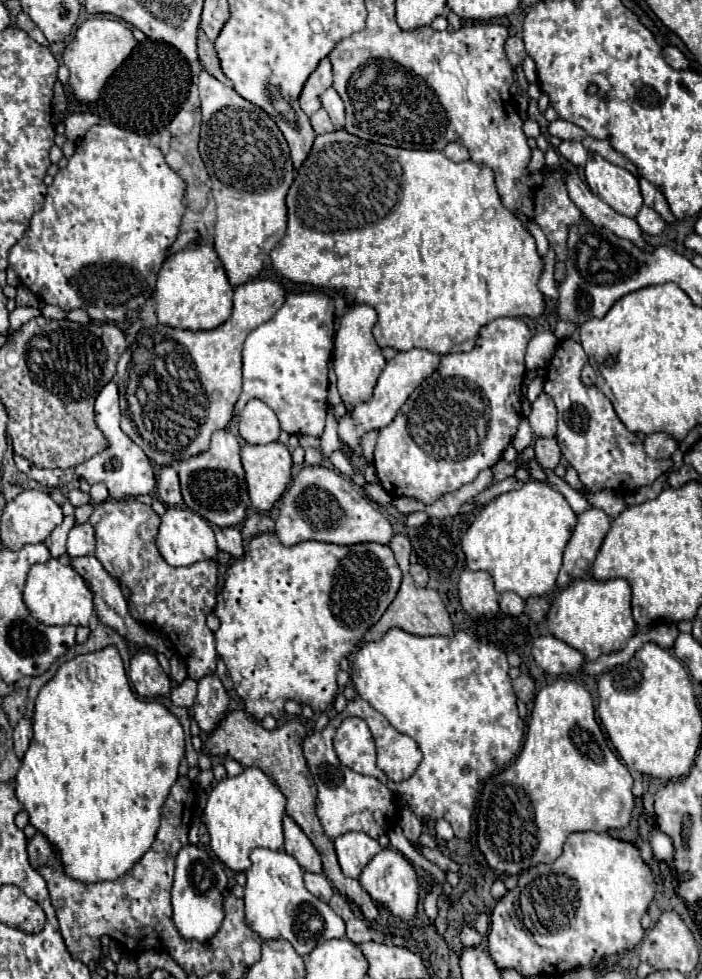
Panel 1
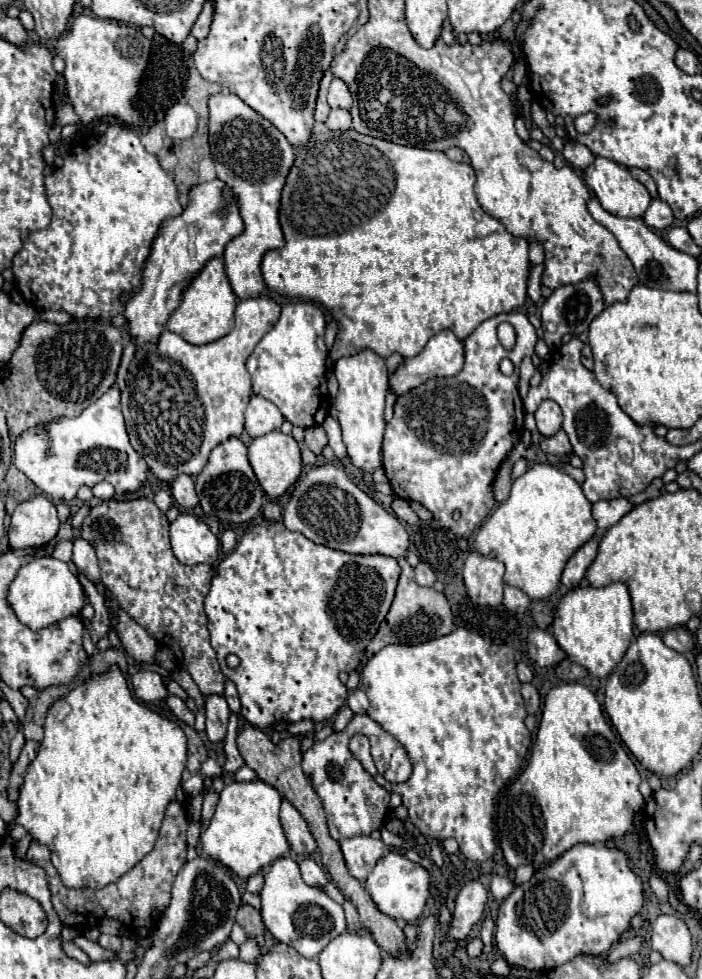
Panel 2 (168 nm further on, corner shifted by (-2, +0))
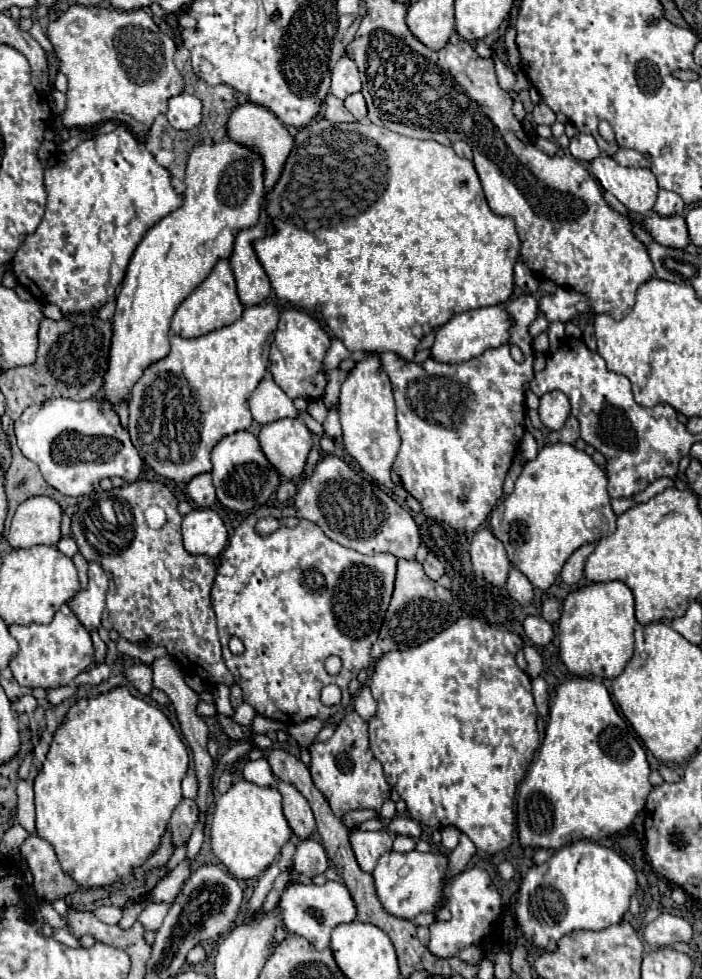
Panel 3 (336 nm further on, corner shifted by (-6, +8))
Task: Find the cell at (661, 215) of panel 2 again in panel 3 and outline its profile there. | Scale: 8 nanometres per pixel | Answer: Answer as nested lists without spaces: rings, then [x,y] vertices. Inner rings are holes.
[[[660,190],[654,212],[658,212],[660,216],[674,216],[674,214],[682,214],[684,210],[686,210],[686,204],[676,192]]]

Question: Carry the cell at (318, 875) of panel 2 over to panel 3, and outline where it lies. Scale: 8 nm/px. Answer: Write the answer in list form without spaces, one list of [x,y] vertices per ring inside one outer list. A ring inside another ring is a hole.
[[[312,838],[298,842],[296,854],[294,854],[294,870],[298,874],[314,878],[318,874],[324,874],[326,868],[328,868],[328,856],[320,842]]]

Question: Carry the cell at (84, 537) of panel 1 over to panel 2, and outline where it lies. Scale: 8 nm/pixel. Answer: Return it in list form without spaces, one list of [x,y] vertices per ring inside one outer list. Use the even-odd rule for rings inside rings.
[[[78,538],[74,540],[74,550],[72,550],[72,562],[78,566],[78,570],[82,574],[86,574],[94,584],[100,582],[100,568],[98,568],[98,558],[94,552],[94,546],[84,540]]]

